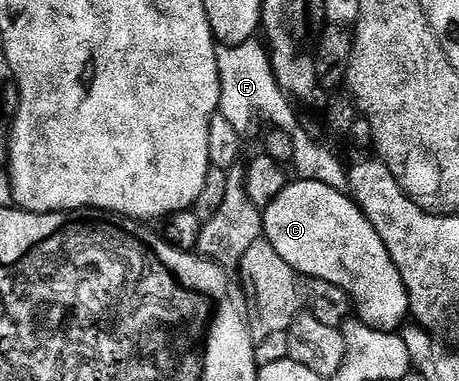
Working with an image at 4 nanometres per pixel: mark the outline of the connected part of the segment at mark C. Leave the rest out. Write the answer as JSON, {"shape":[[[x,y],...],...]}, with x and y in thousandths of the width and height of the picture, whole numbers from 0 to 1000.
{"shape":[[[662,470],[625,478],[617,501],[571,554],[571,601],[593,654],[601,654],[601,664],[610,664],[610,675],[619,675],[619,685],[627,685],[651,724],[704,732],[723,748],[741,748],[741,759],[758,766],[778,835],[802,856],[828,869],[865,871],[887,845],[893,793],[871,717],[841,646],[828,633],[828,617],[752,499]]]}

